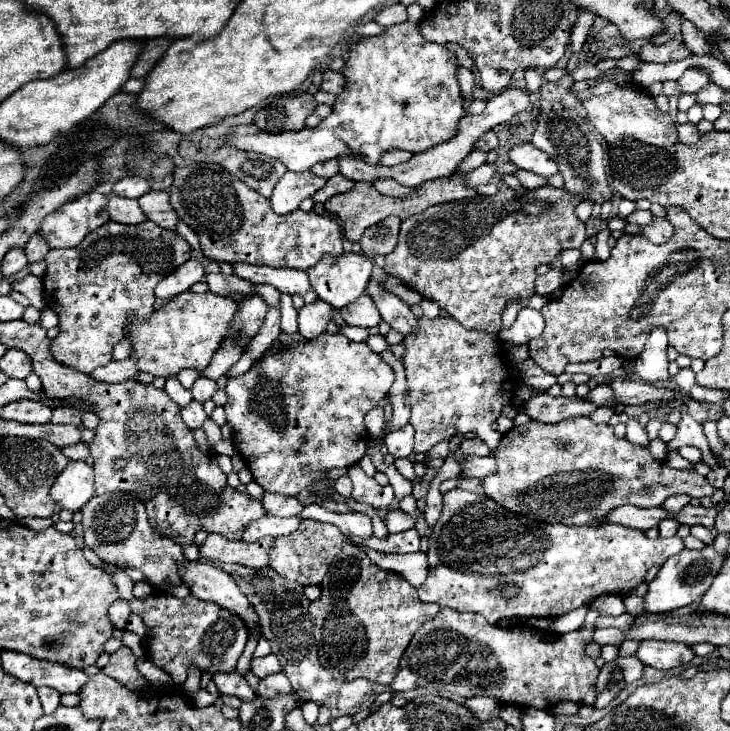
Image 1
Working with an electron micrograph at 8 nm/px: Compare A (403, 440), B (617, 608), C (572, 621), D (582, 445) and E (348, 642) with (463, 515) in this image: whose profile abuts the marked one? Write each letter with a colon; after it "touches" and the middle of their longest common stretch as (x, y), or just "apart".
A: apart
B: touches (604, 594)
C: touches (570, 612)
D: touches (537, 519)
E: touches (426, 602)

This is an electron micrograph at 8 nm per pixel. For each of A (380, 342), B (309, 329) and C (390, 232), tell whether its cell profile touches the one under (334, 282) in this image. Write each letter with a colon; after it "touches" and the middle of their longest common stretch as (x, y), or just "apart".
A: apart
B: touches (326, 302)
C: touches (366, 255)

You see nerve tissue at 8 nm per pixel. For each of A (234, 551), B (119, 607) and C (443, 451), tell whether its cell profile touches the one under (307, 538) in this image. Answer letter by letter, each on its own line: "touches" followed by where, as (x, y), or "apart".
A: touches (270, 552)
B: apart
C: apart

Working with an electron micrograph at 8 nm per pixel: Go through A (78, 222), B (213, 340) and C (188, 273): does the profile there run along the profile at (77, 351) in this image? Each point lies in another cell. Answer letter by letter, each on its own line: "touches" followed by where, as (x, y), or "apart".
A: touches (83, 238)
B: touches (137, 319)
C: touches (168, 274)

